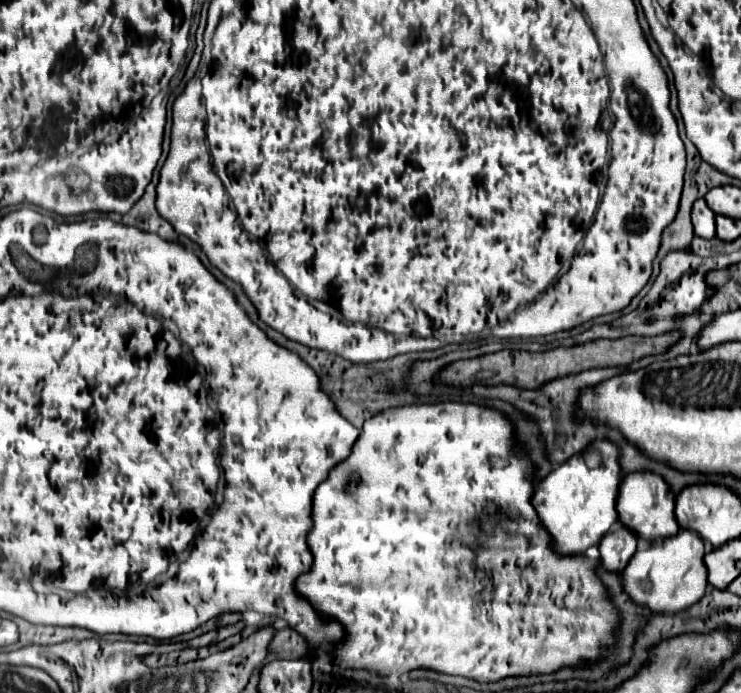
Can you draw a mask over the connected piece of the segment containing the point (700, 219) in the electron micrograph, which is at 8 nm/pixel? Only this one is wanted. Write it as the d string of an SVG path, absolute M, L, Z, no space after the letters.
M699 198L693 204L691 218L693 218L693 228L695 228L697 236L701 236L701 238L715 236L715 214L711 212L711 208L707 206L707 202L703 198Z

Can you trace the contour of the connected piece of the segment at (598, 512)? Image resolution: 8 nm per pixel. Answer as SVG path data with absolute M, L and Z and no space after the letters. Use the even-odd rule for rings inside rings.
M595 442L585 452L571 456L547 478L539 482L531 498L533 508L541 520L541 526L551 534L551 548L559 556L579 556L599 540L617 522L617 490L621 472L617 464L619 450L611 442ZM589 456L589 458L585 458Z

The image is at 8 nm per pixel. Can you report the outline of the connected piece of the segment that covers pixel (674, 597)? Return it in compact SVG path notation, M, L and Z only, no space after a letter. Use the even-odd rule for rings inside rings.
M681 530L677 536L657 540L651 546L635 552L635 556L629 560L627 568L621 572L621 584L623 590L631 596L631 600L639 606L647 606L651 612L657 614L675 614L691 608L691 604L697 604L705 590L707 590L707 570L703 564L703 540L695 532ZM643 578L651 578L653 590L643 592L639 588L639 582Z

